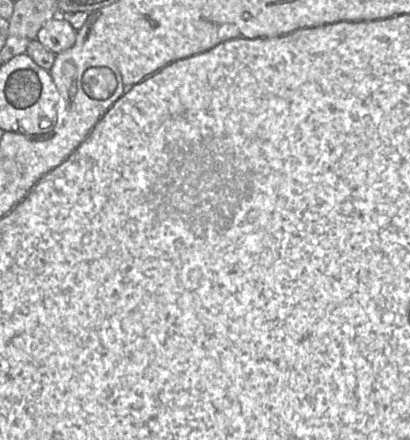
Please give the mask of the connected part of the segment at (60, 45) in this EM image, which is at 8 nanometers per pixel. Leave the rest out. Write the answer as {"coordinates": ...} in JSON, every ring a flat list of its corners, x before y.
{"coordinates":[[60,16,47,21,36,40,54,54,71,48,76,41,76,30]]}

